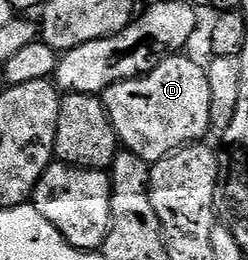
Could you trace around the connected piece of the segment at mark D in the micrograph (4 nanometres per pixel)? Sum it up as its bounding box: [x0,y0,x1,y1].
[101,55,210,163]

